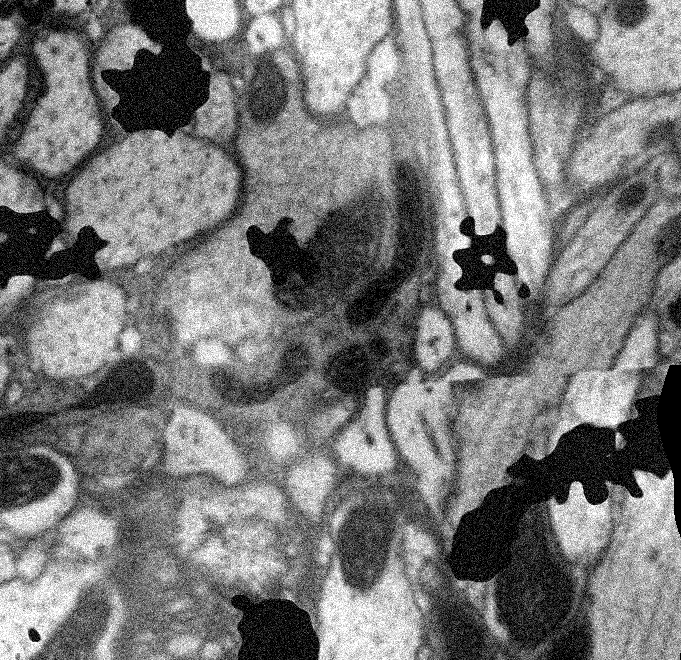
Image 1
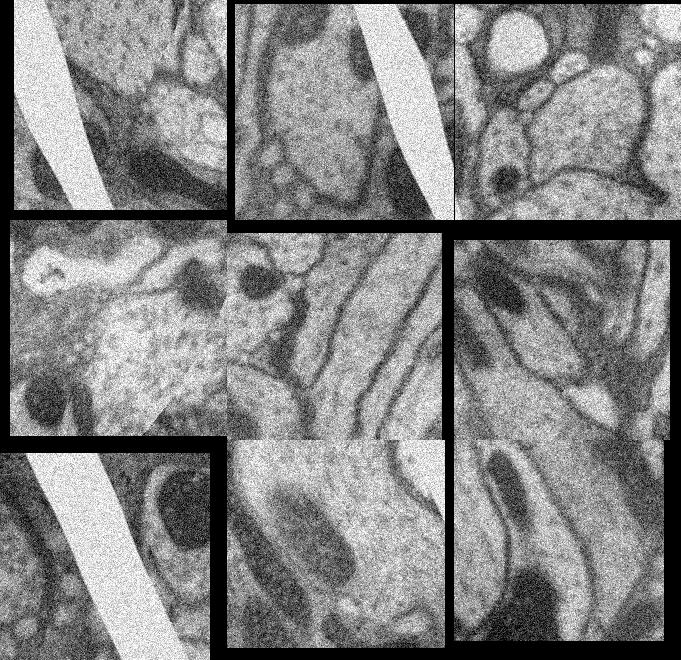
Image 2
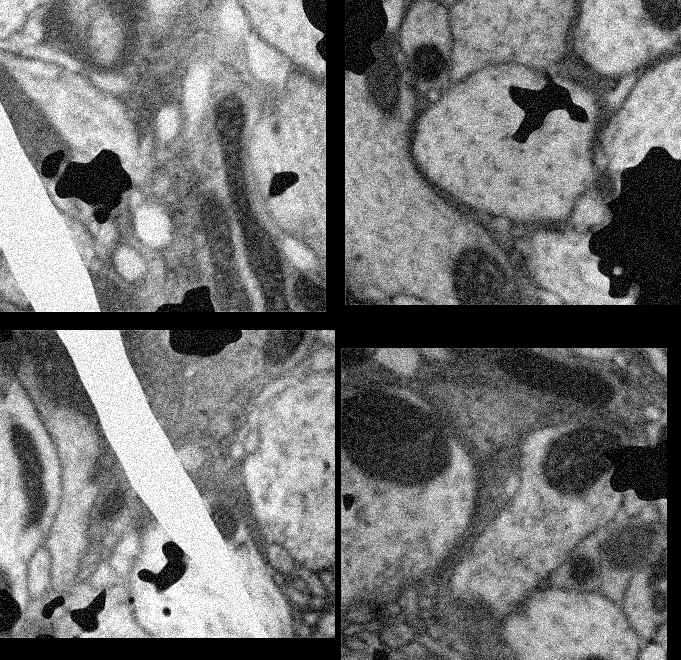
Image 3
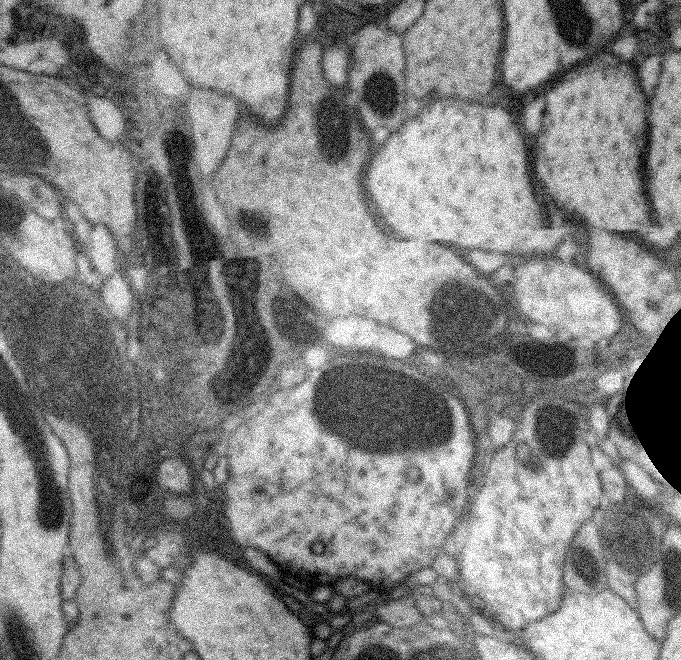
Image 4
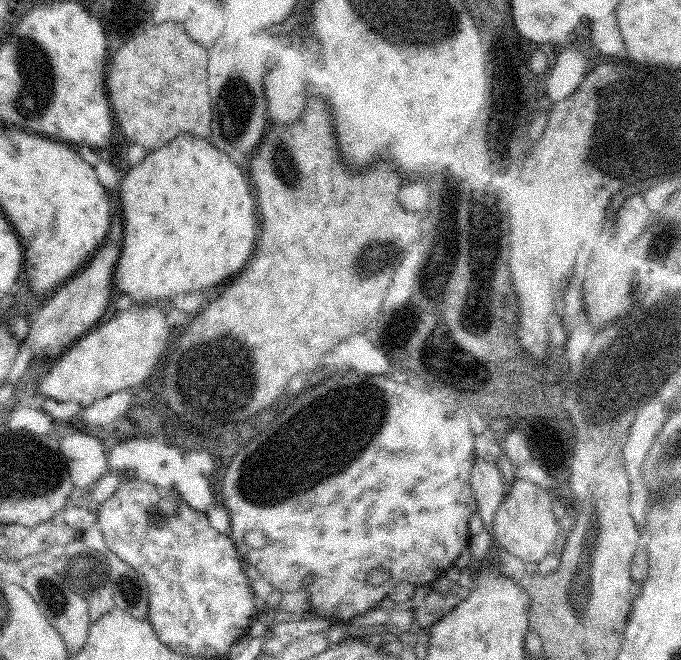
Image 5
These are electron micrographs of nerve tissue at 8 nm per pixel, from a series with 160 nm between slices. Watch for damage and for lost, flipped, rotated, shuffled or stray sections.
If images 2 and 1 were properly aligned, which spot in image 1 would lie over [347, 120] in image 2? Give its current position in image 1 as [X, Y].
[313, 57]

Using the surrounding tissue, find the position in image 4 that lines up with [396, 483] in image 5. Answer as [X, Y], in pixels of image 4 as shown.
[325, 481]

